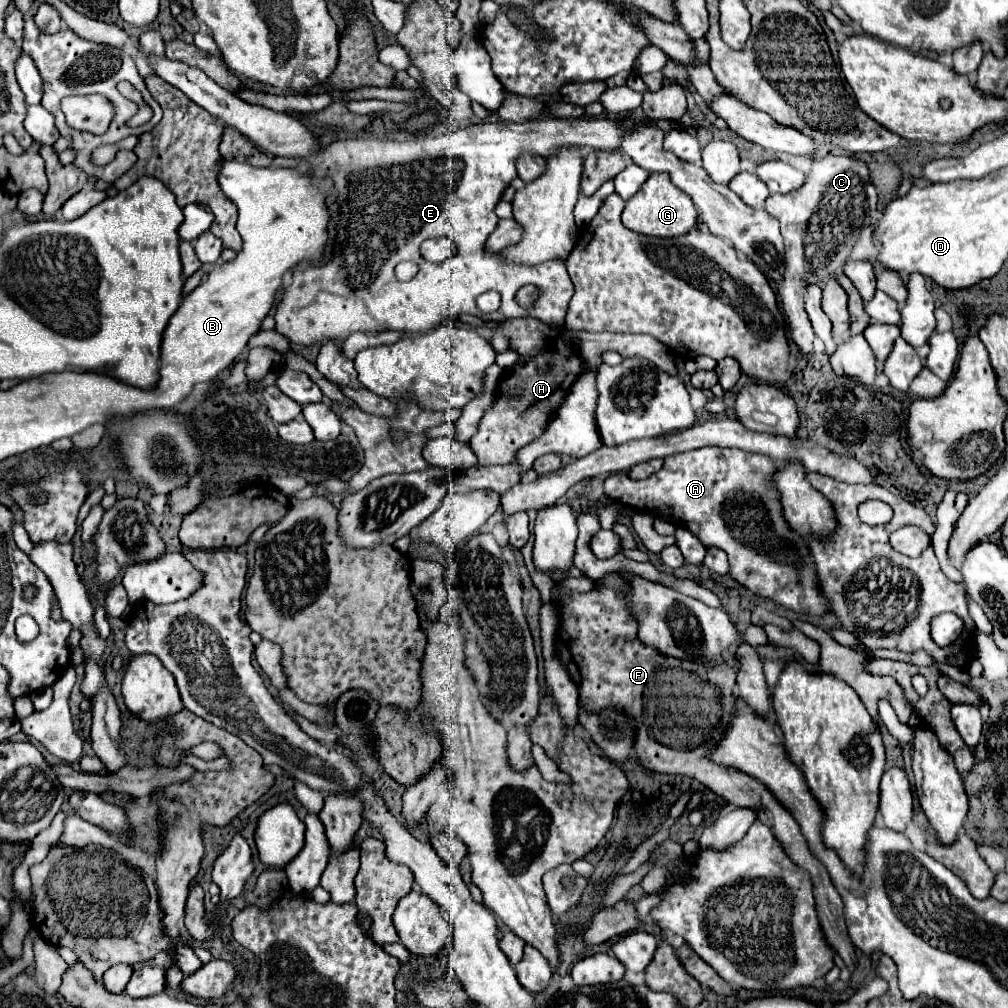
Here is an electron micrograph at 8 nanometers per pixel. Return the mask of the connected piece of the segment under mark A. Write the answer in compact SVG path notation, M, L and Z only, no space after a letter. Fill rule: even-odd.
M703 446L667 456L663 468L641 482L621 472L613 474L605 480L605 494L637 512L685 526L705 546L725 550L731 562L729 574L751 592L771 598L793 612L823 616L829 612L829 598L821 590L807 540L787 524L781 494L769 484L775 470L769 456Z

